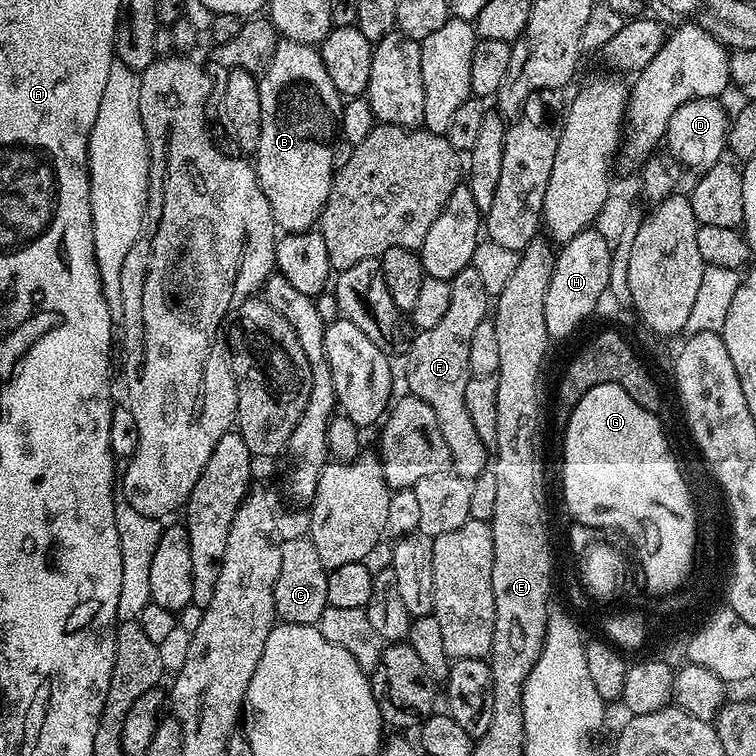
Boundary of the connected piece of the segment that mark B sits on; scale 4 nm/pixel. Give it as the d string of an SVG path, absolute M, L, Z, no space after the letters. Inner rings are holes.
M277 39L274 58L259 77L260 97L262 98L262 126L258 146L254 153L256 177L270 202L274 222L281 233L306 232L315 229L320 223L320 215L326 206L326 198L332 189L334 175L331 162L332 149L338 141L338 117L342 107L342 97L334 90L326 66L322 66L319 51L311 44Z

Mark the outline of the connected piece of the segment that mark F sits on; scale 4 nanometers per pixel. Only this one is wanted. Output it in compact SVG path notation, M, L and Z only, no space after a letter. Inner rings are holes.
M466 267L458 270L454 278L448 281L450 286L450 306L444 317L434 325L434 330L416 332L411 337L410 347L406 353L408 360L408 388L407 391L413 396L422 398L430 410L438 418L438 430L442 430L442 438L446 438L446 446L450 446L450 458L452 459L451 471L457 476L473 481L485 472L490 464L489 445L478 438L478 430L474 430L474 422L470 422L470 413L466 411L466 382L469 378L468 367L470 366L470 337L474 334L474 328L490 316L490 297L486 285L478 274L478 270Z

